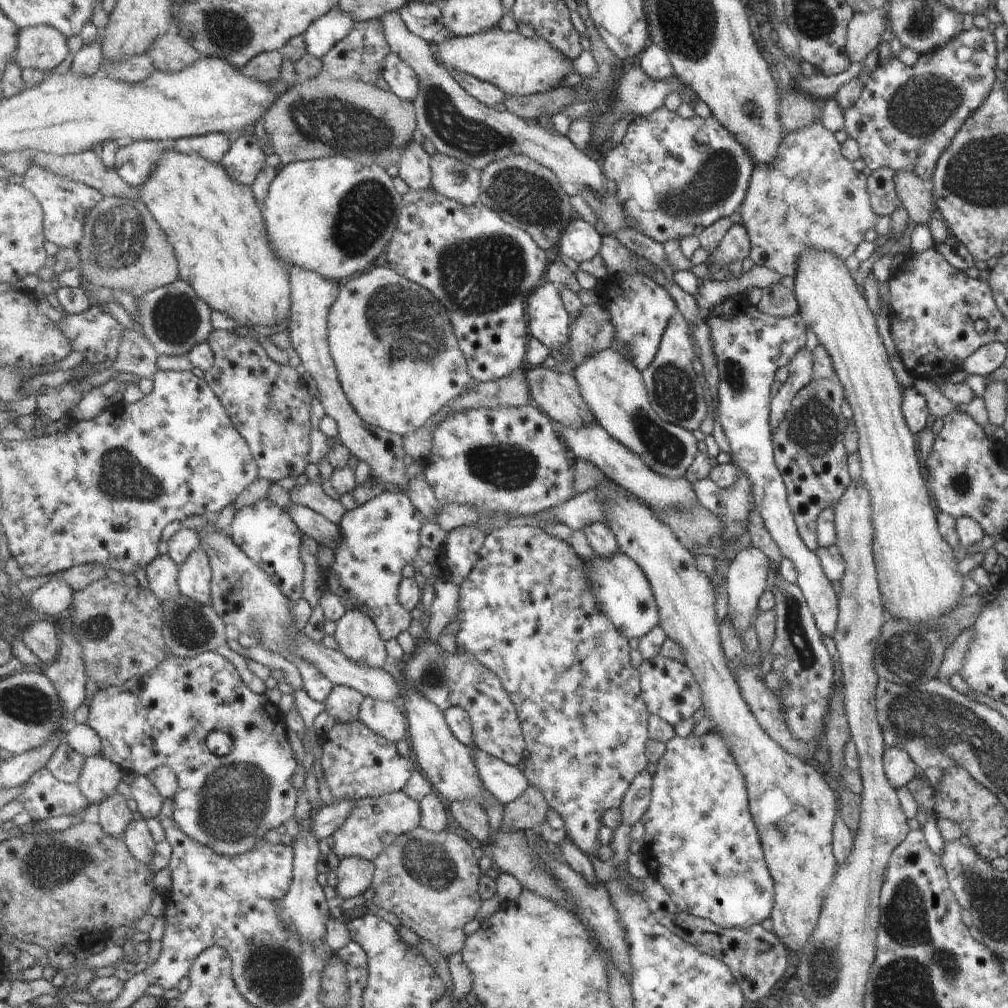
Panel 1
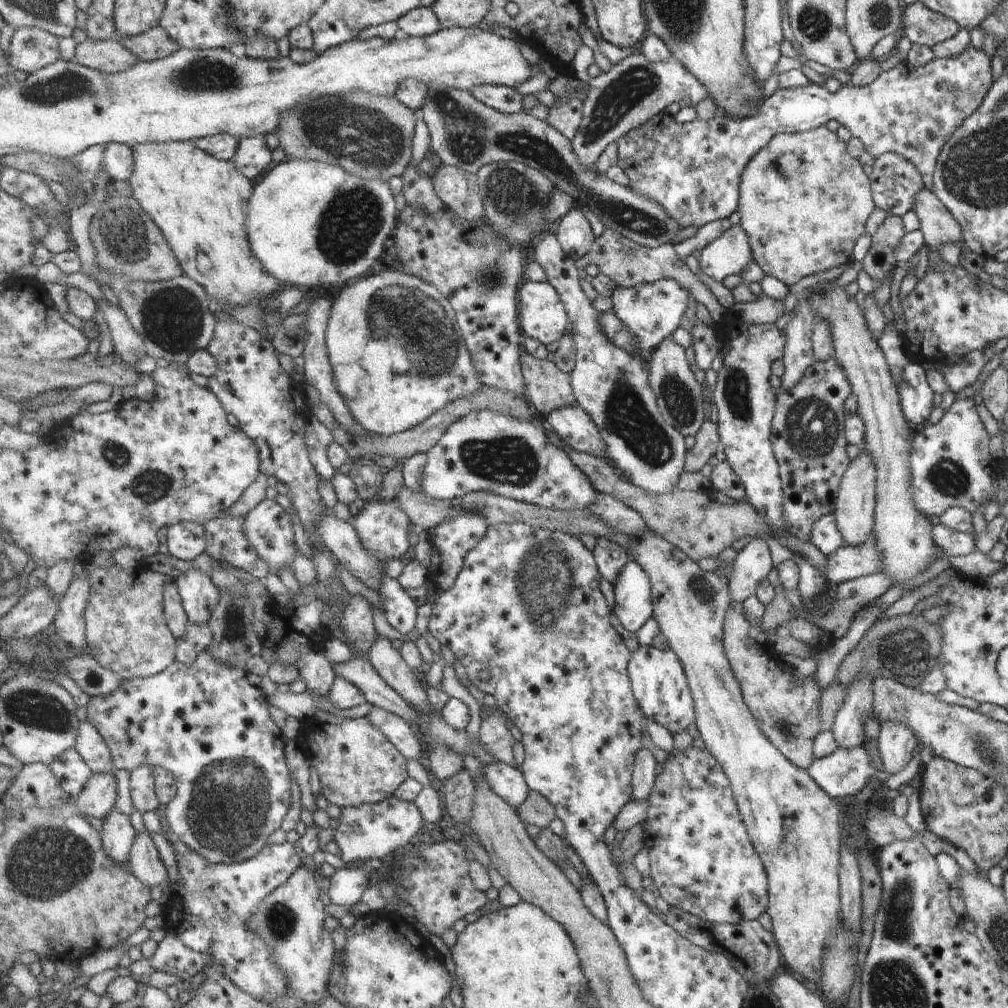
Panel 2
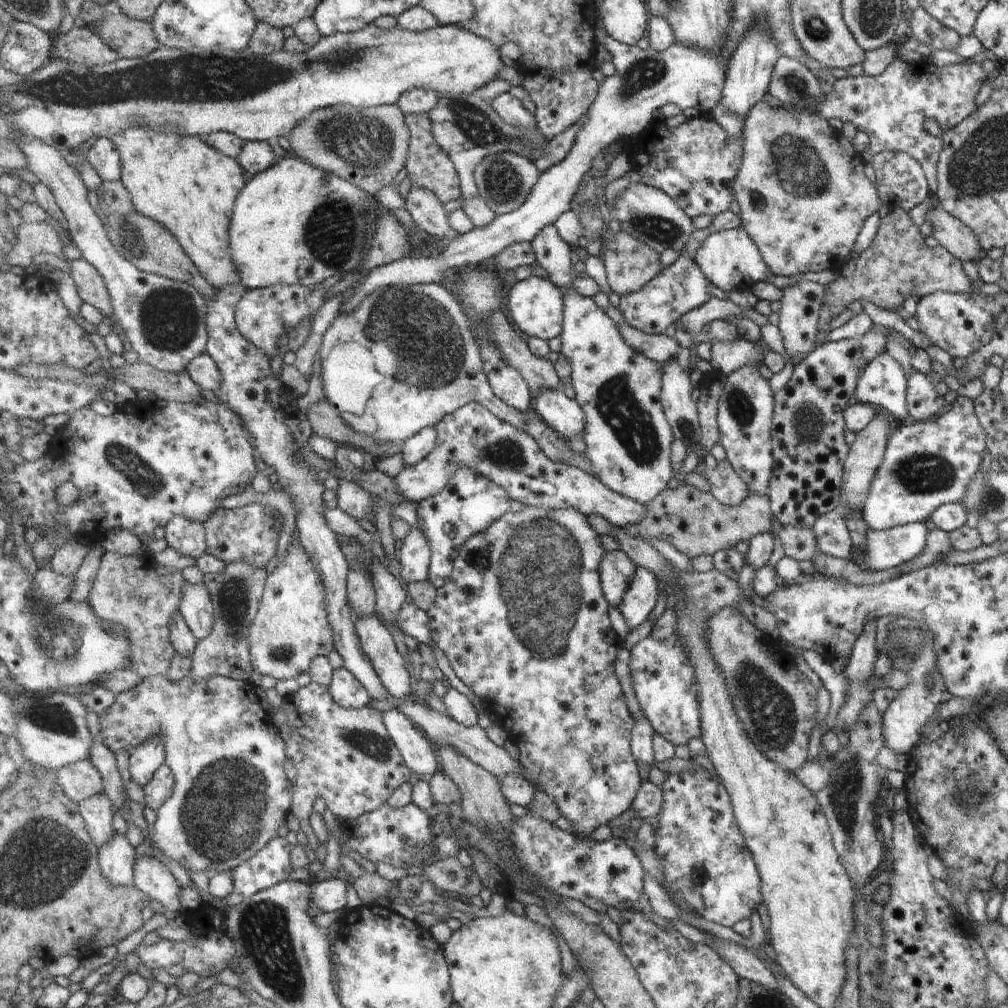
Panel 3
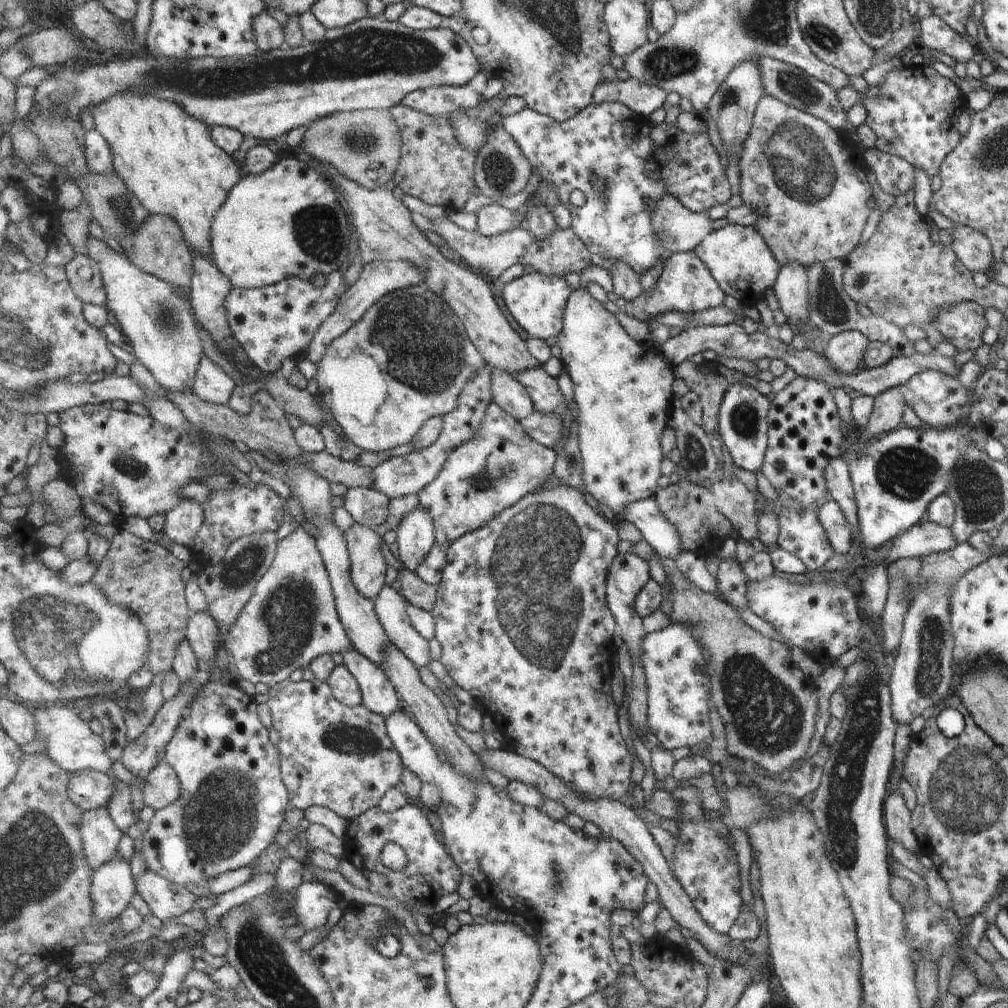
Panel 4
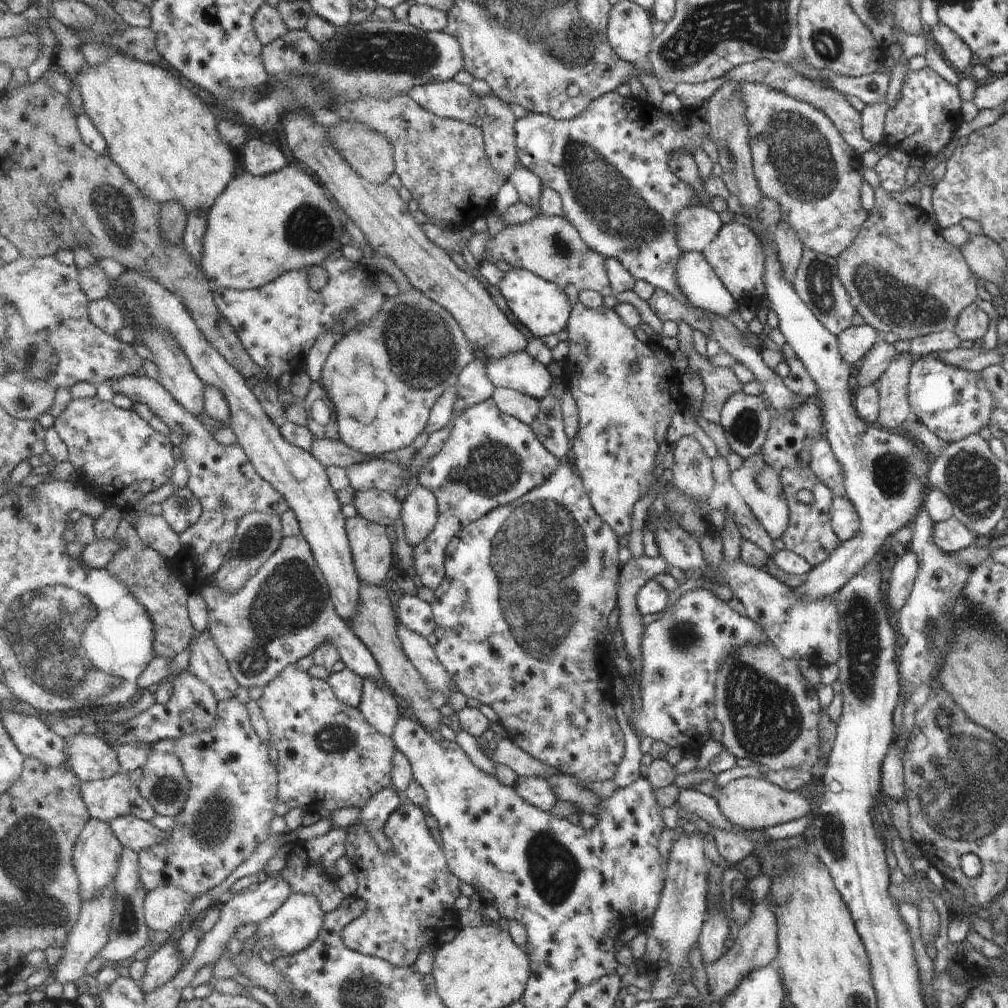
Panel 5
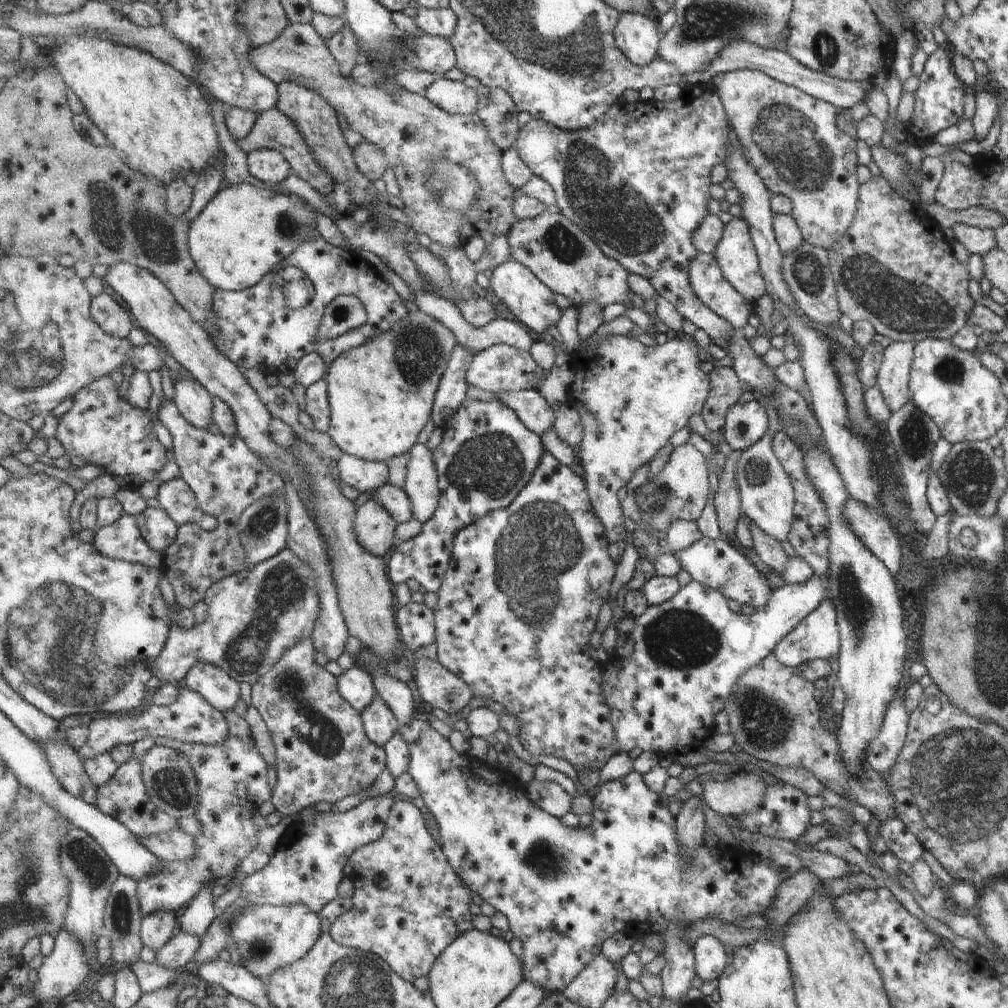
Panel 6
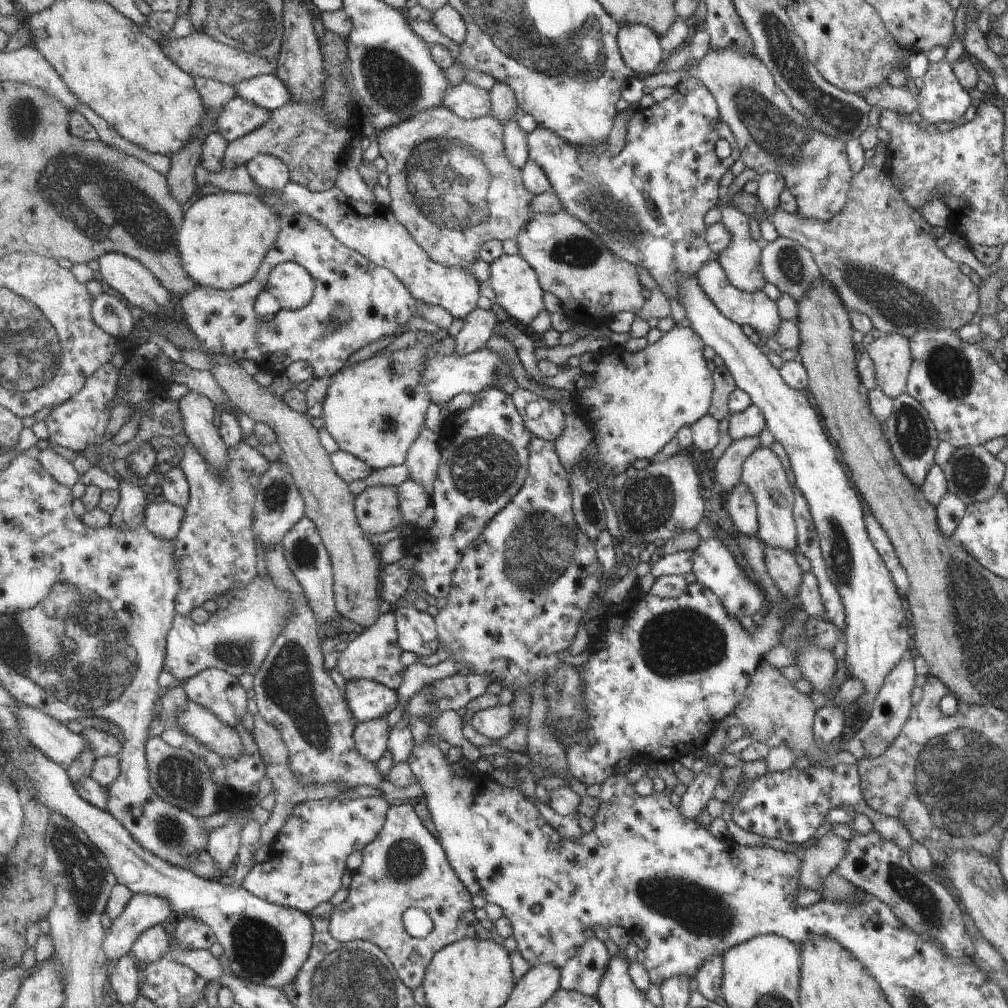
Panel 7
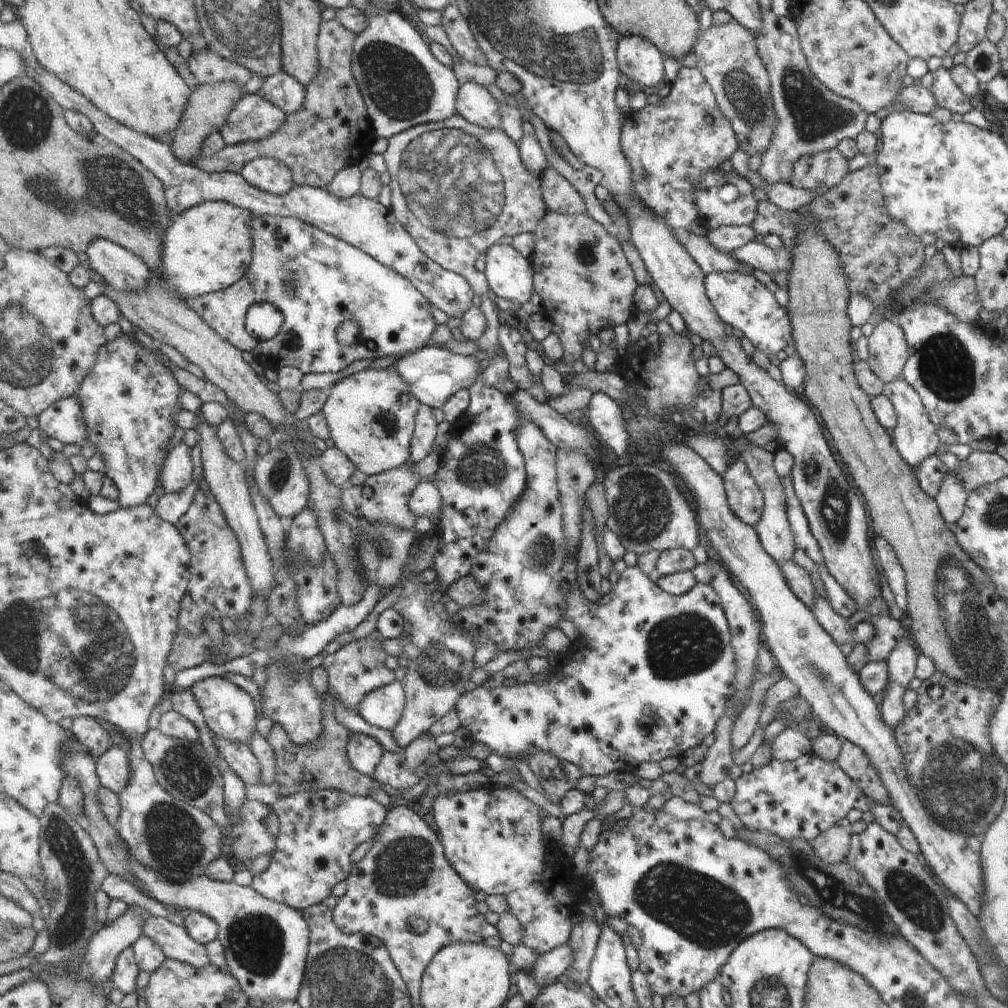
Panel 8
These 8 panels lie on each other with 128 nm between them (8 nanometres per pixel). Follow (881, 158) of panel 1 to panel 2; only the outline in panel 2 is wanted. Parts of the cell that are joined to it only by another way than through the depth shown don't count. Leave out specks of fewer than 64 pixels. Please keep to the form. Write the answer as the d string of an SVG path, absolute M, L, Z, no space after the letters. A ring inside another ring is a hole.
M969 44L958 55L952 57L935 57L933 60L931 60L931 62L927 62L927 64L924 64L923 66L914 67L905 61L897 63L887 71L880 72L870 83L867 83L865 86L852 87L849 84L844 84L839 88L837 92L835 92L835 94L828 93L823 86L812 82L809 82L807 86L794 89L777 88L769 97L765 98L765 100L762 102L762 106L758 108L757 114L754 117L739 119L735 122L733 122L733 120L729 120L729 117L727 117L725 114L717 113L714 117L706 121L695 118L690 123L679 123L673 116L667 114L667 112L660 112L657 116L651 118L649 122L646 122L638 129L624 134L617 141L617 166L622 169L628 178L628 184L626 185L627 187L636 191L637 194L643 195L645 198L658 202L663 208L665 208L665 210L669 212L670 217L677 221L677 224L680 227L687 228L687 226L693 226L693 228L697 228L717 219L727 219L729 214L736 212L738 208L741 176L748 162L751 160L751 158L753 158L754 154L759 152L773 135L808 131L814 129L815 127L824 125L827 120L835 120L835 122L839 122L841 126L845 126L845 128L849 130L853 137L863 143L864 151L869 153L869 156L872 158L872 160L875 160L883 153L893 153L897 156L900 156L901 158L904 158L918 170L923 186L927 190L931 190L932 172L943 143L946 141L948 136L951 136L951 133L961 124L961 122L963 122L963 120L965 120L965 118L967 118L979 106L979 103L982 101L982 98L988 91L988 88L992 85L990 60L991 59L985 55L983 50L976 49L972 44Z

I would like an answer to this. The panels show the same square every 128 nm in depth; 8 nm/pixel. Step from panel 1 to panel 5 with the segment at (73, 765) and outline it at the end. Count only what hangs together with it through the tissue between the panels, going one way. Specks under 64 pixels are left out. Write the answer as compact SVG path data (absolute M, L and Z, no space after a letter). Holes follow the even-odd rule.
M127 772L82 784L80 794L93 819L111 822L121 815L135 815L149 821L158 814Z

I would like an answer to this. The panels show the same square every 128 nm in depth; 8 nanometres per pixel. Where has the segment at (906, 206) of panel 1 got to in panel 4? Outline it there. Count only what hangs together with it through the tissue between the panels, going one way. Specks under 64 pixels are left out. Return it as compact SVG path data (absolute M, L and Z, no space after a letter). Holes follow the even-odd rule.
M965 225L948 229L953 239L949 246L961 264L971 272L985 273L993 264L989 241L979 232Z

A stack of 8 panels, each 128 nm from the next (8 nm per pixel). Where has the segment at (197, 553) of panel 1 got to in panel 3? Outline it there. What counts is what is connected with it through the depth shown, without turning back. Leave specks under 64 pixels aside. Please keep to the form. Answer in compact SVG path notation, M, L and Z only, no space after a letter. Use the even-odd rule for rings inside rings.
M185 579L180 613L198 641L212 633L215 624L214 600L204 582L193 584Z

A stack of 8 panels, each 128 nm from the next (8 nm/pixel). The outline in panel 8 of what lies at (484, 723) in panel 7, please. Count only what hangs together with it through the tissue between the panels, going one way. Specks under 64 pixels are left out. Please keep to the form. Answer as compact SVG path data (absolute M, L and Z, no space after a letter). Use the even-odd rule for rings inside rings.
M637 566L626 567L620 574L615 588L607 589L604 597L598 603L587 600L582 590L574 591L568 597L568 608L564 620L569 620L575 624L579 634L571 643L571 648L576 651L574 657L559 670L557 676L553 675L553 678L543 685L533 682L518 685L511 681L496 689L473 687L459 699L455 709L459 720L461 720L461 726L466 727L473 737L473 741L481 741L493 753L509 759L516 755L516 758L525 757L528 760L528 754L532 753L535 747L541 747L545 750L552 750L562 758L571 759L576 765L579 765L579 768L582 768L587 776L607 776L609 772L615 771L627 775L642 763L659 762L659 760L665 760L669 756L681 759L687 750L701 744L701 740L716 727L715 722L719 722L724 711L727 710L730 697L734 694L732 683L735 678L731 630L726 621L725 612L722 610L721 600L709 585L696 582L689 592L675 596L664 591L658 583L653 582L648 575L643 574Z

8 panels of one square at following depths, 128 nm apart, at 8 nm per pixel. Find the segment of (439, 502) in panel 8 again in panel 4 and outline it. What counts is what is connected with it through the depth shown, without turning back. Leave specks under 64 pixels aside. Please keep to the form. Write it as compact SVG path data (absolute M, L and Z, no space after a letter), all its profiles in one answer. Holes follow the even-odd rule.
M349 489L344 494L344 507L357 524L366 527L381 526L387 520L390 498L377 489Z

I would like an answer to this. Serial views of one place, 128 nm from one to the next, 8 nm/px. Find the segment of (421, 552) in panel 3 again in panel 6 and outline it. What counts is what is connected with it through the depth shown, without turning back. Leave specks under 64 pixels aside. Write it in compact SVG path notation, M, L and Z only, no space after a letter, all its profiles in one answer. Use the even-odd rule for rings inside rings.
M416 444L410 450L405 492L410 496L414 518L425 524L438 510L440 488L434 452L424 444Z

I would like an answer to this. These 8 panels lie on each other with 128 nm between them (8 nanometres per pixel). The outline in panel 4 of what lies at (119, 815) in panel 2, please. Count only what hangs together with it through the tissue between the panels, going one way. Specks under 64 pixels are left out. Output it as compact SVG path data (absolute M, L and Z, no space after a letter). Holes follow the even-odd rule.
M121 853L97 867L91 894L98 921L106 923L120 917L137 892L129 861Z

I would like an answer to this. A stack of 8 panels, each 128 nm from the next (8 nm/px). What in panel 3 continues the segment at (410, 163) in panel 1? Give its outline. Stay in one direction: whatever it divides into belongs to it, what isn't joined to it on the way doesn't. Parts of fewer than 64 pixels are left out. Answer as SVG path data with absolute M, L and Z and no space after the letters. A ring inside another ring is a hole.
M428 188L410 189L405 198L405 208L411 218L435 239L451 242L458 233L449 226L447 214L439 197Z

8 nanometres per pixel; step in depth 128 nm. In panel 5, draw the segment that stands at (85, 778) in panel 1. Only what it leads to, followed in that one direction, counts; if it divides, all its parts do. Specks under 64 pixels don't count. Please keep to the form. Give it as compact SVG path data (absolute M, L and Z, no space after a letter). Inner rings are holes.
M91 818L86 824L74 848L74 865L82 880L84 901L94 899L111 881L116 880L123 847L124 844L116 837L109 822Z

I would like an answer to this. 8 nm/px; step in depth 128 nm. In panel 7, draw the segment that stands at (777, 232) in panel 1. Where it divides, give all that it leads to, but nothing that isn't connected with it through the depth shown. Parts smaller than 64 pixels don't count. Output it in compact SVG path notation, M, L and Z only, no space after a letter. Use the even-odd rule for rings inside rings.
M709 48L701 62L698 62L695 68L685 71L683 75L693 76L714 95L721 121L730 127L731 134L734 135L739 150L738 159L744 164L744 168L753 170L757 178L765 173L775 173L783 179L784 188L794 198L797 216L807 221L827 222L843 208L852 177L845 143L815 130L809 119L791 106L760 60L735 48L720 51L712 51Z

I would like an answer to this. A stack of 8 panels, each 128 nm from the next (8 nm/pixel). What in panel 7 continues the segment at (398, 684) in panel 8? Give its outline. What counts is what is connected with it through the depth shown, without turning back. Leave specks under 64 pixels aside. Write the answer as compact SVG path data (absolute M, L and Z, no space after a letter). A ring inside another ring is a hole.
M367 679L346 681L345 695L359 722L386 717L399 702L395 690Z

